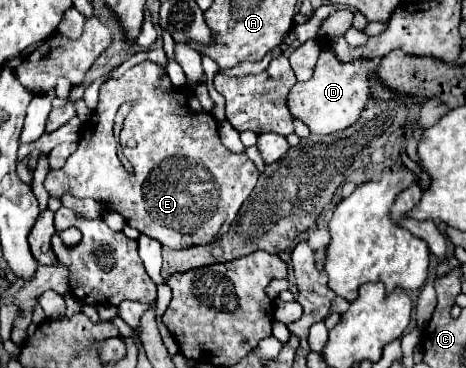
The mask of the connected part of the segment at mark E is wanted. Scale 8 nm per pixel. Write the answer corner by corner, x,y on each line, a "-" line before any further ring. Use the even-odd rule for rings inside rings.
145,60
145,62
139,62
139,64
135,64
133,68
129,68
123,76
113,78
113,80
107,80
107,86
101,86
101,88
99,88
99,108
93,112
93,116
89,118
89,122
83,126
81,140
79,140
79,148
67,158
67,162
65,162
65,166
63,166
61,170
49,170
49,172
47,172
47,176
45,176
45,190
49,192
49,196
57,196
57,198
63,196
63,194
73,194
75,198
93,198
93,200
97,200
99,204
103,204
103,208
121,214
121,216
127,220
127,224
129,224
131,228
139,230
141,234
147,234
149,238
159,240
159,242
161,242
163,246
167,246
167,248
181,250
181,248
191,248
191,246
197,246
197,244
209,244
211,240
216,240
228,232
232,222
235,220
235,216
237,216
237,212
239,212
239,208
241,208
241,204
243,204
243,202
247,200
247,196
253,192
253,188
255,188
255,184
257,184
259,170
257,170
255,164
247,158
245,152
243,152
243,154
233,154
233,152
229,152
229,150
221,144
219,132
217,132
217,120
213,118
211,112
205,112
205,110
201,108
201,104
199,104
199,100
197,100
197,96
195,96
195,92
193,92
191,88
183,86
183,88
173,88
171,92
161,92
161,90
159,90
159,80
163,78
163,74
165,74
165,72
163,72
163,68
161,68
159,64
155,64
155,62
151,62
151,60
-
127,100
135,100
137,106
135,106
135,108
129,112
129,116
125,118
119,138
121,147
124,147
124,155
129,158
129,162
131,162
133,168
135,168
133,174
127,172
127,170
123,168
123,164
119,162
117,156
118,143
113,133
115,114
119,106
127,102

